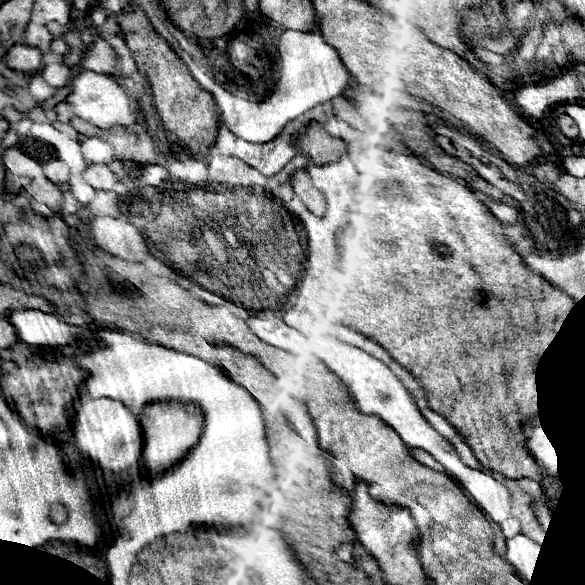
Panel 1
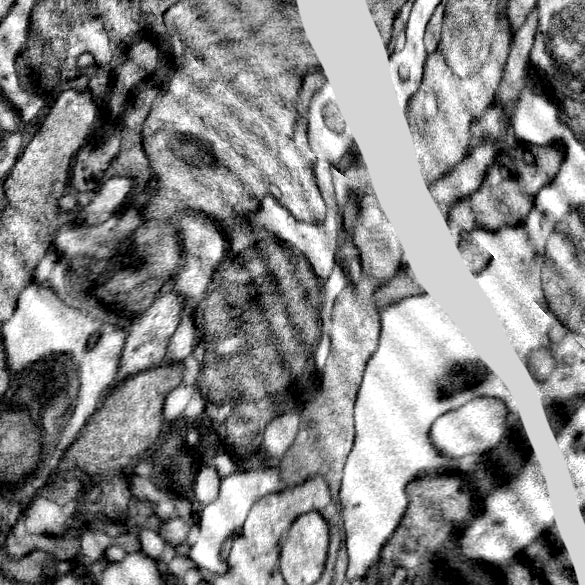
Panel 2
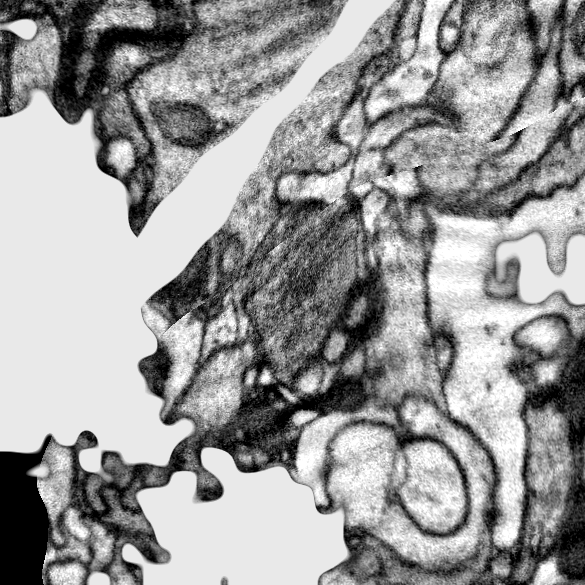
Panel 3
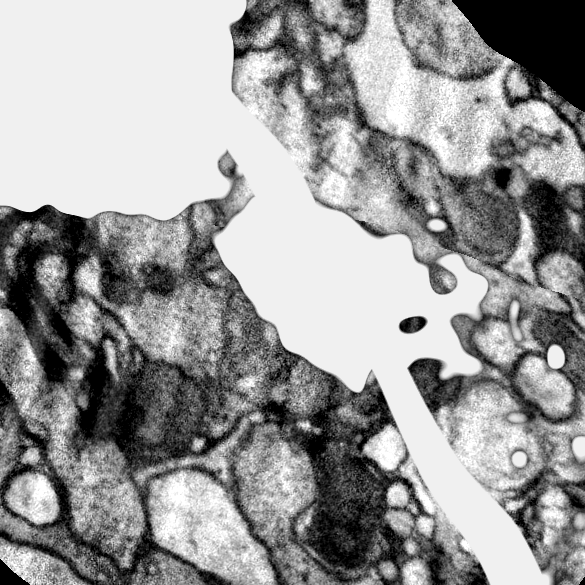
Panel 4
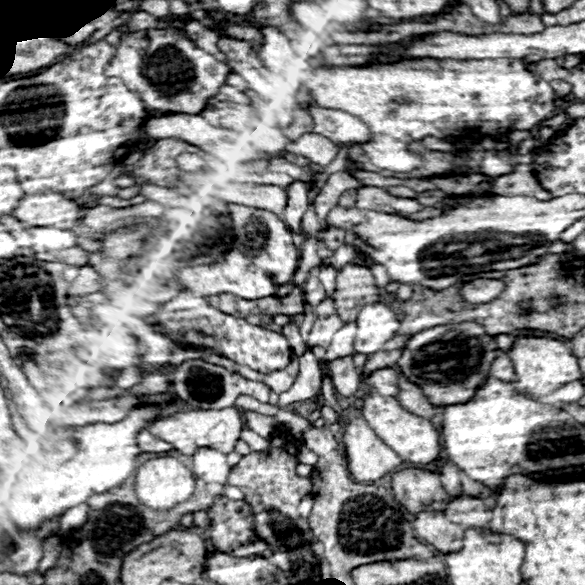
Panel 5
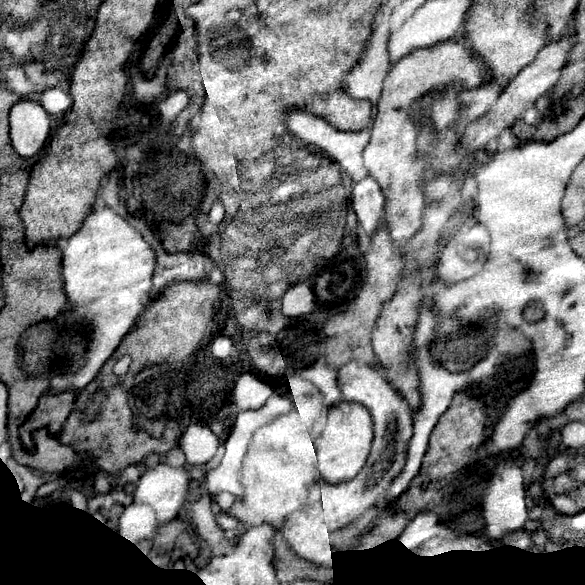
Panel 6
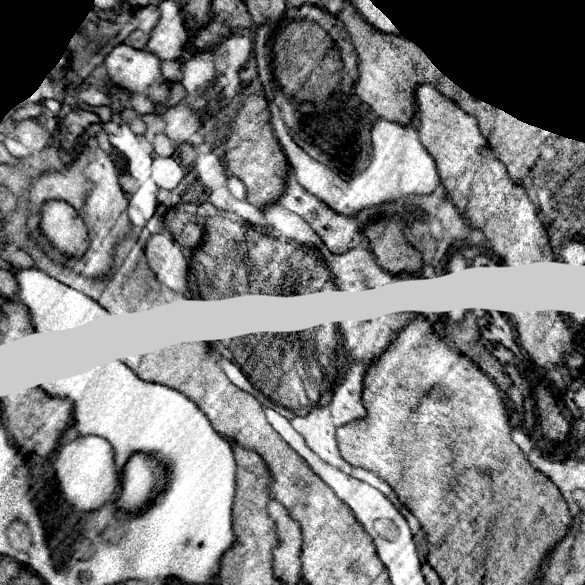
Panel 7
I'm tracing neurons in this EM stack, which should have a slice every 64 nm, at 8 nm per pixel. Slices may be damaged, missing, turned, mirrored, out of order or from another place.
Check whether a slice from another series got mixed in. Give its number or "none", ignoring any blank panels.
5

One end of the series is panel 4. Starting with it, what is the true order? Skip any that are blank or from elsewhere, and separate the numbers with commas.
4, 6, 3, 2, 7, 1

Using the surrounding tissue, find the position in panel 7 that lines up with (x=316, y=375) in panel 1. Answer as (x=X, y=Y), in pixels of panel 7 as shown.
(x=319, y=491)

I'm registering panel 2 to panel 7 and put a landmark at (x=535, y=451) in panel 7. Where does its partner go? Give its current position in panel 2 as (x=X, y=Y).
(x=169, y=59)

